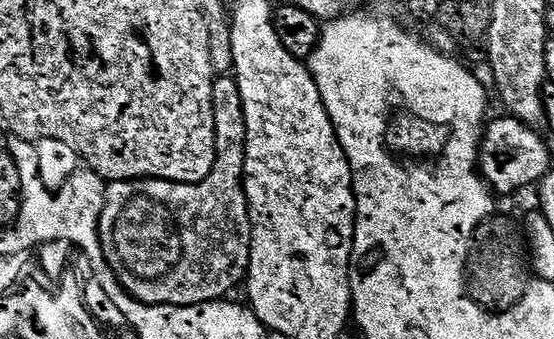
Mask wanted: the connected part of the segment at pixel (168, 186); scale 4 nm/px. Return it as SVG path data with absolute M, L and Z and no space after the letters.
M247 136L226 138L215 137L215 168L204 182L170 182L164 178L134 178L132 182L112 182L107 187L105 204L99 217L100 244L102 261L113 268L116 277L127 293L149 307L157 306L192 306L206 302L218 302L226 299L234 286L244 285L249 260L251 259L251 213L247 207L247 197L243 191L243 169L247 159Z

